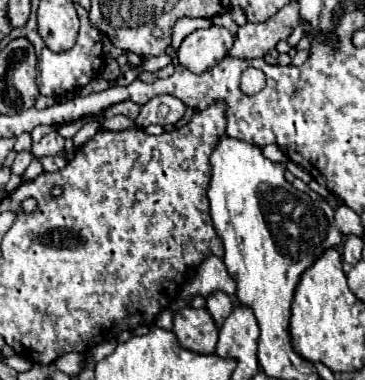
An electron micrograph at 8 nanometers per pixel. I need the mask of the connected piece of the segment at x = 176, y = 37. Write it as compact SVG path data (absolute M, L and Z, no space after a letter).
M189 17L179 19L177 25L175 25L175 31L173 31L173 47L179 47L181 41L183 41L189 33L193 33L193 31L197 31L197 29L211 27L211 25L213 25L211 19L189 19Z

